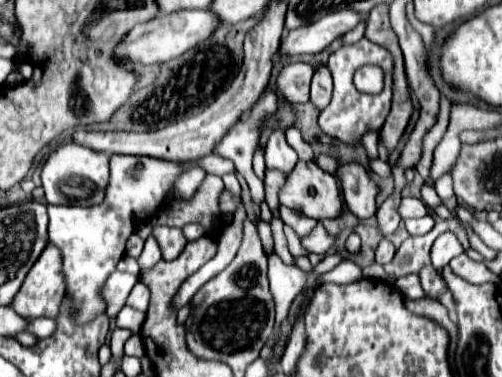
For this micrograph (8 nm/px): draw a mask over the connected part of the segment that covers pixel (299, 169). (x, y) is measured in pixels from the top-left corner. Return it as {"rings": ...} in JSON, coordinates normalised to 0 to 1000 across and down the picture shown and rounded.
{"rings":[[[606,424],[582,451],[582,467],[554,509],[554,531],[562,546],[586,552],[625,584],[669,578],[681,557],[665,467],[645,456],[629,430]]]}

